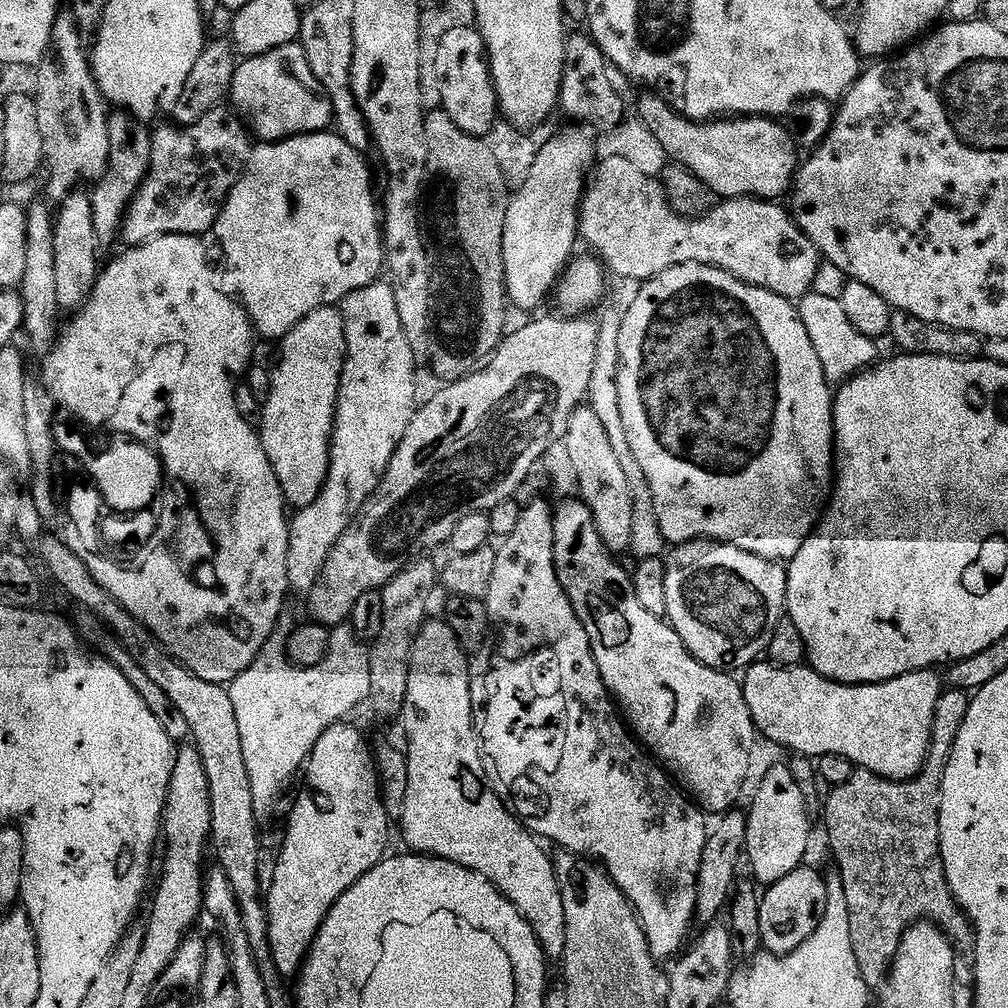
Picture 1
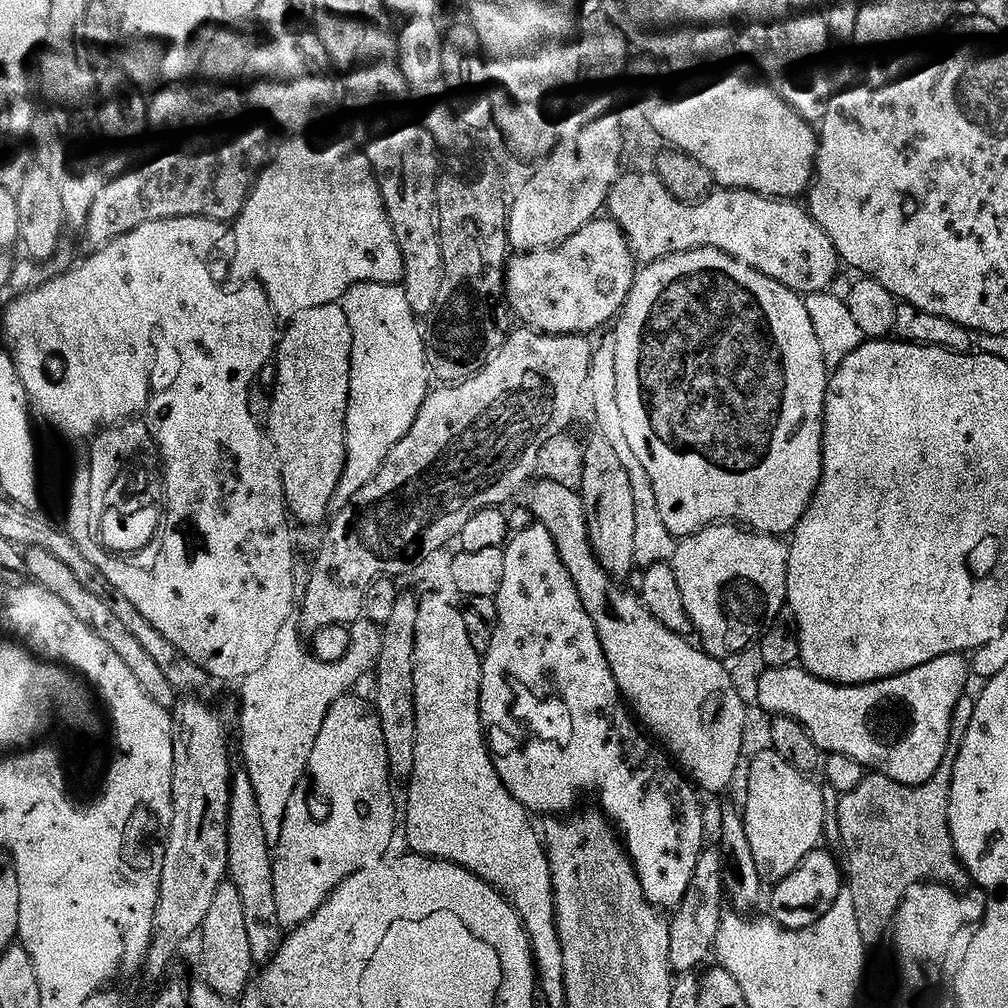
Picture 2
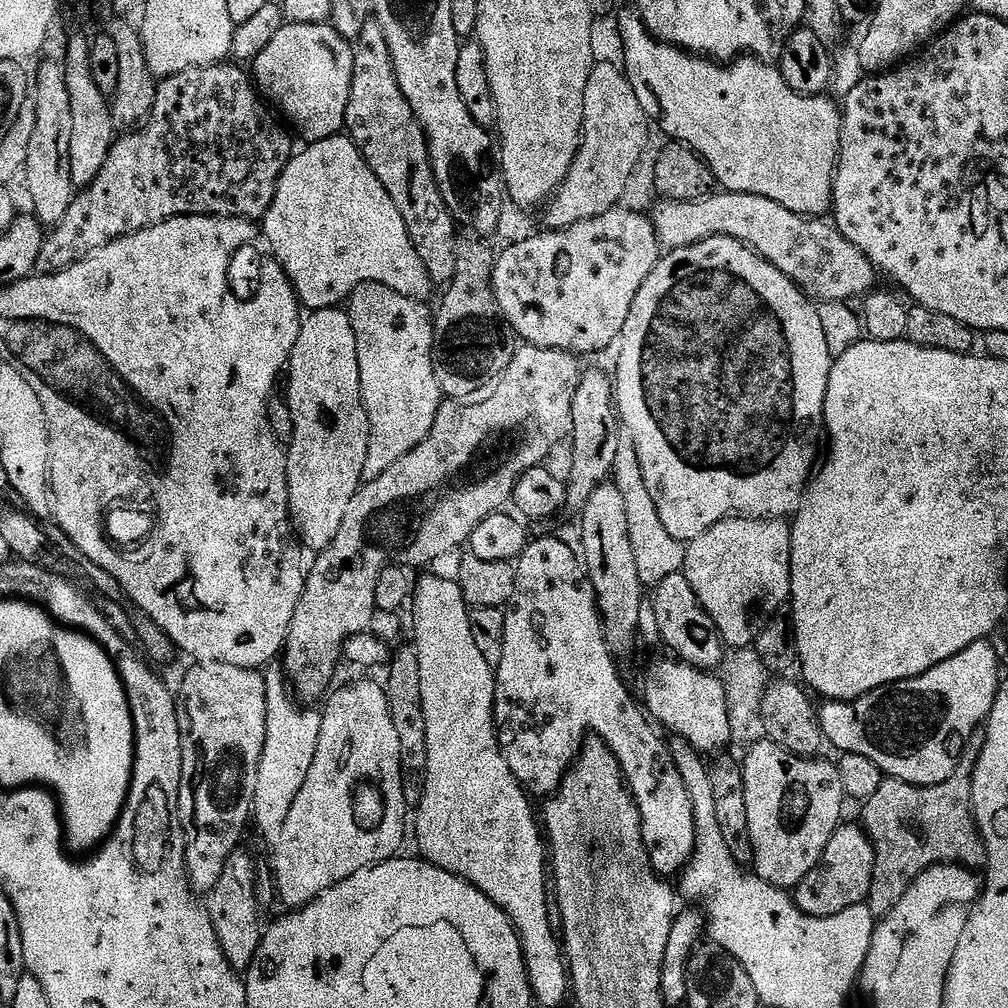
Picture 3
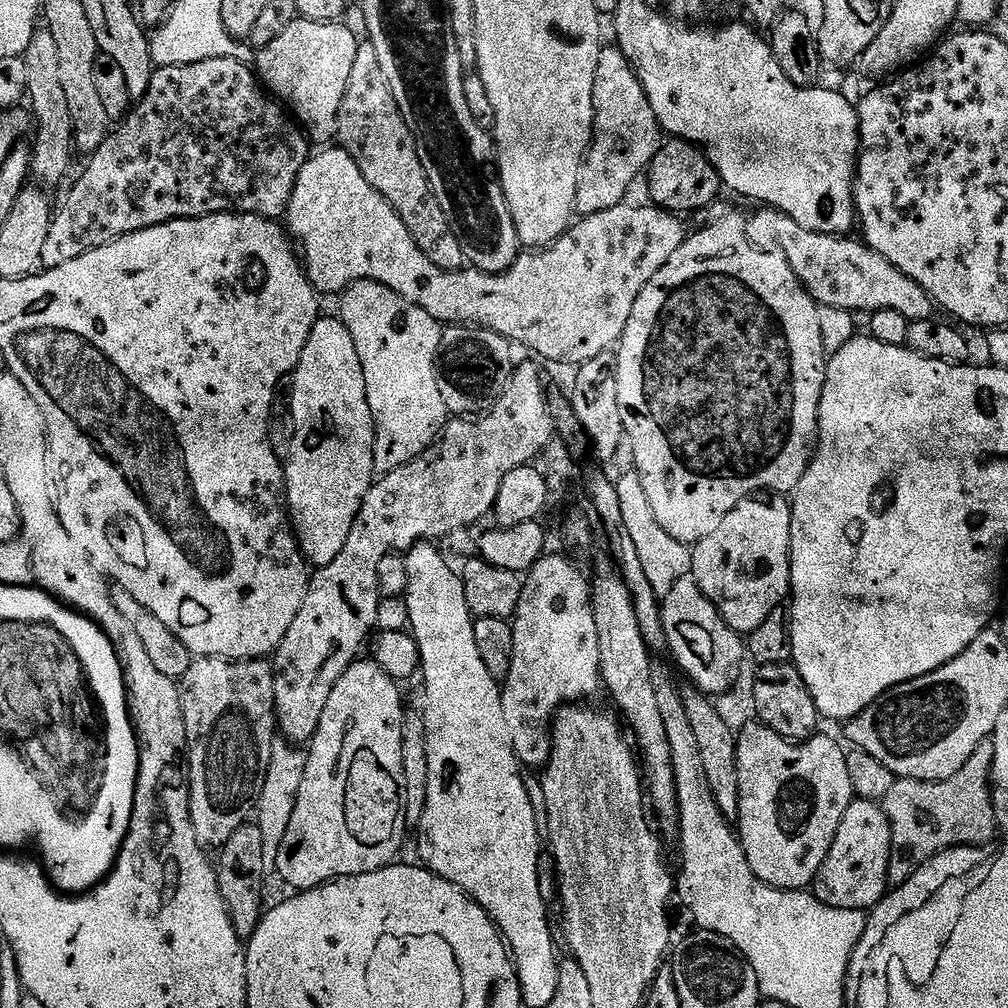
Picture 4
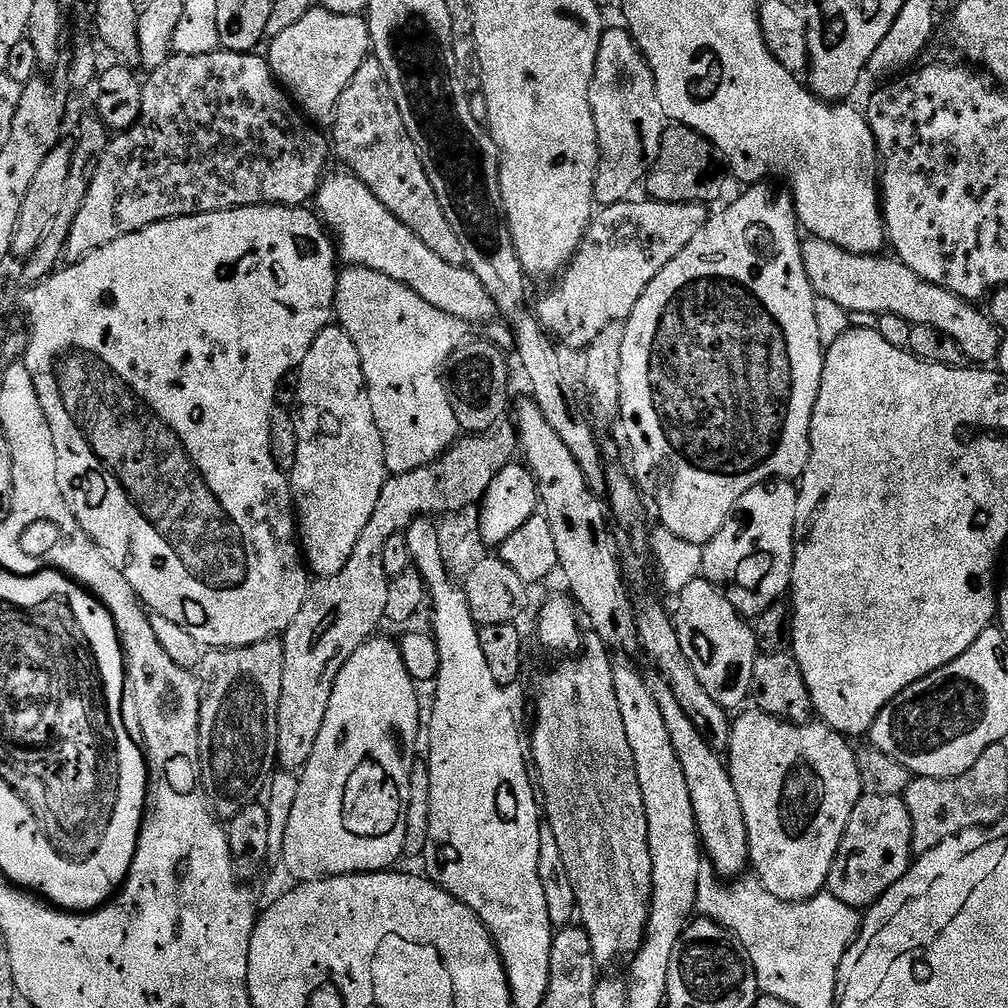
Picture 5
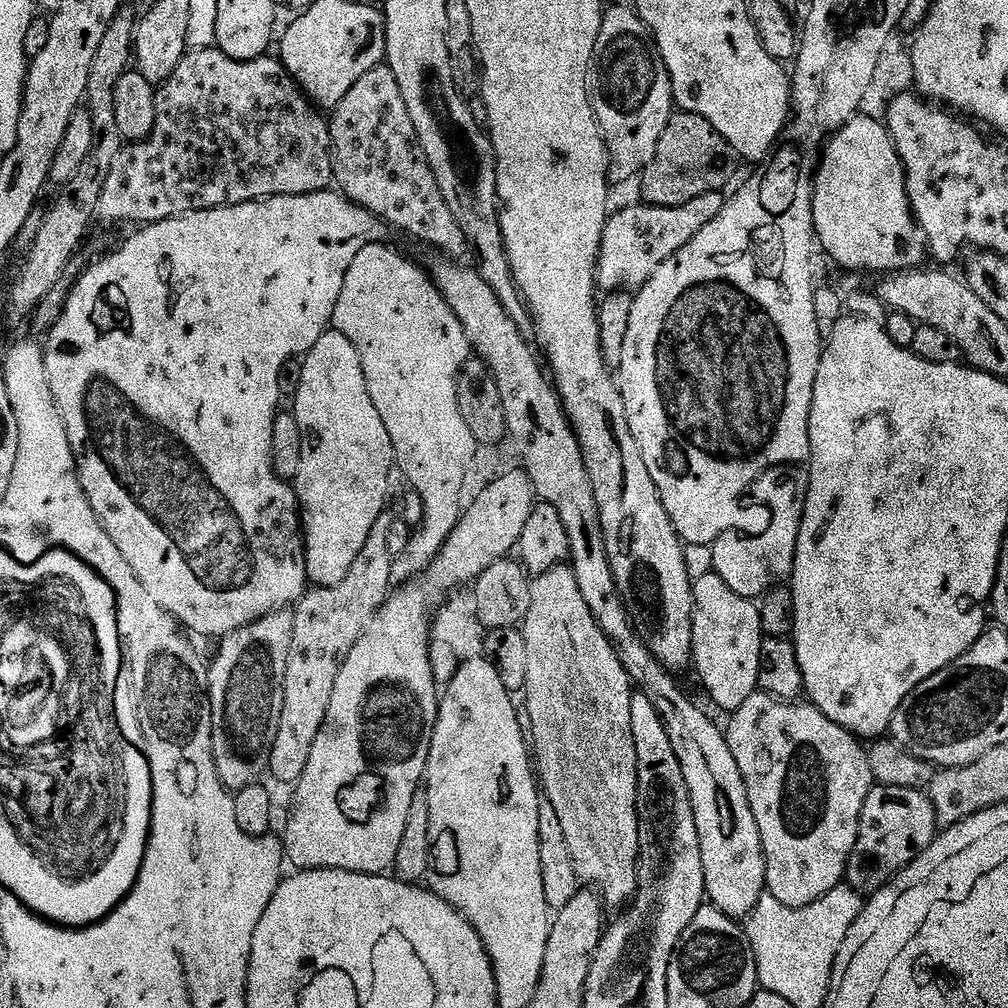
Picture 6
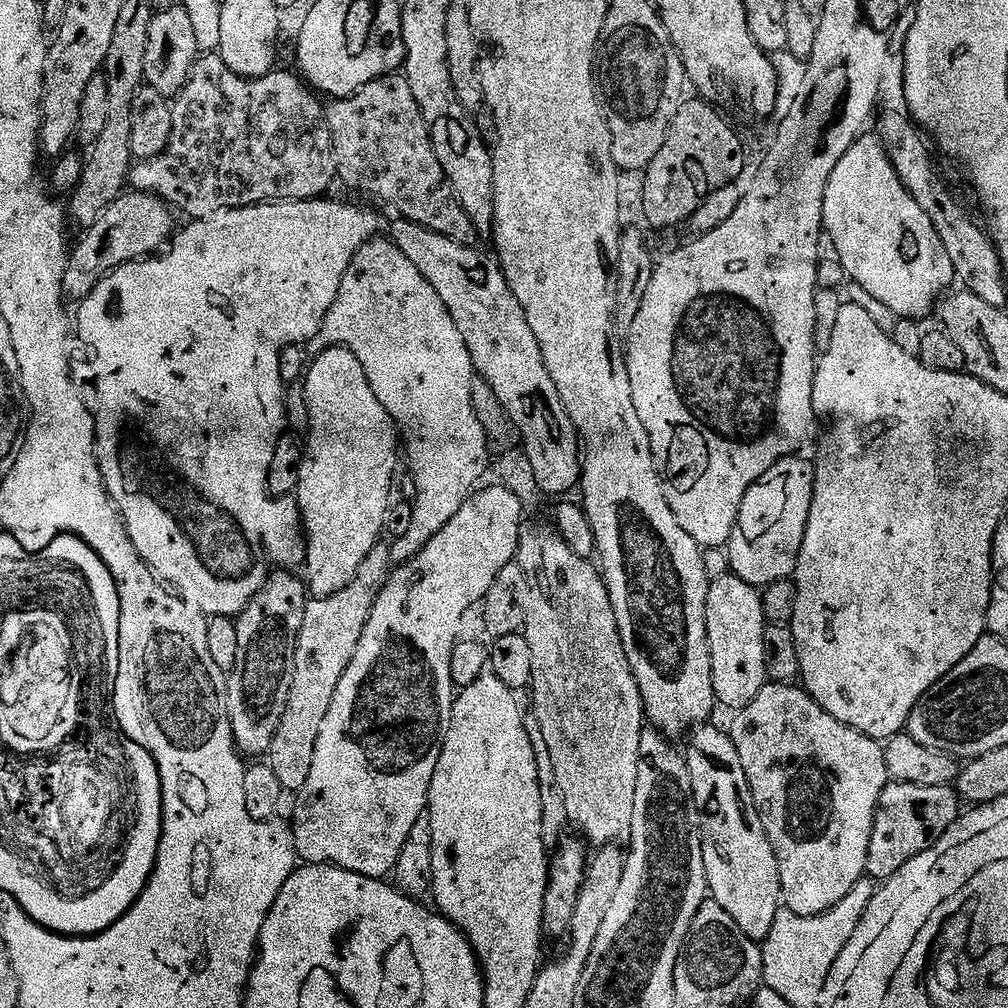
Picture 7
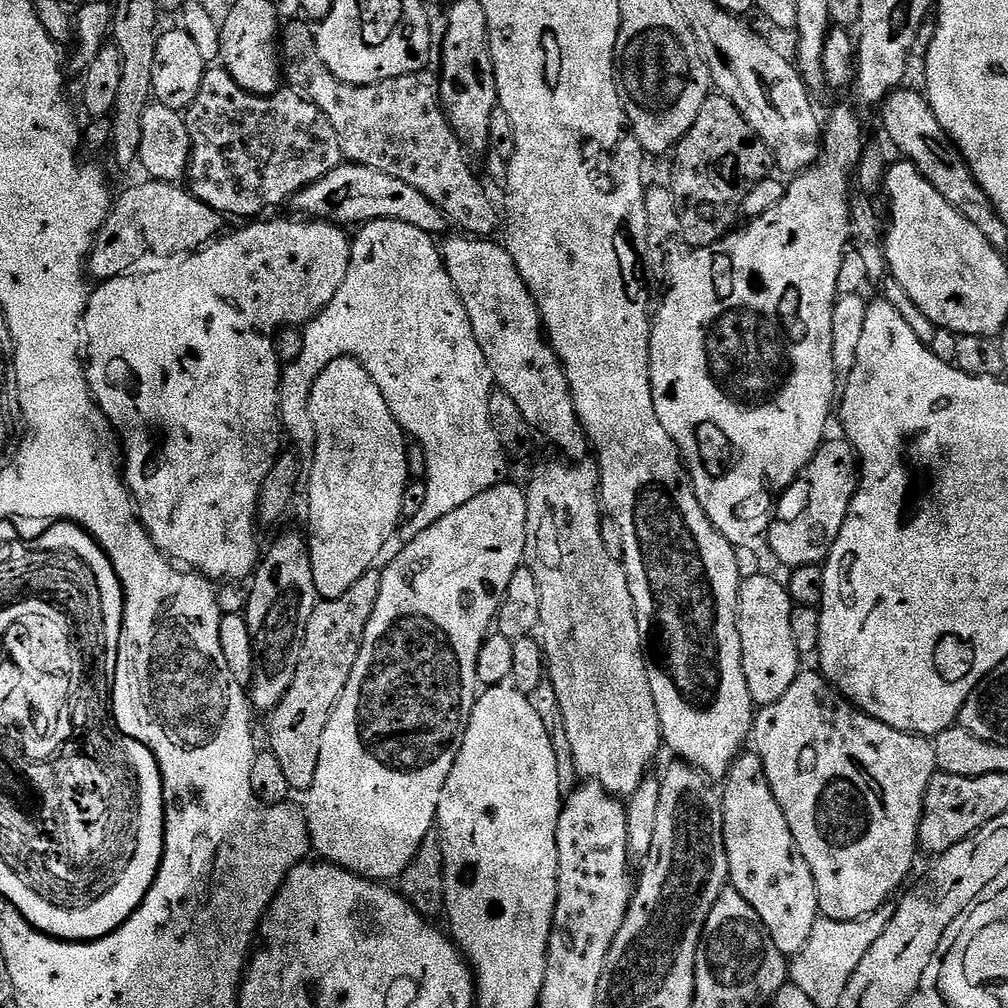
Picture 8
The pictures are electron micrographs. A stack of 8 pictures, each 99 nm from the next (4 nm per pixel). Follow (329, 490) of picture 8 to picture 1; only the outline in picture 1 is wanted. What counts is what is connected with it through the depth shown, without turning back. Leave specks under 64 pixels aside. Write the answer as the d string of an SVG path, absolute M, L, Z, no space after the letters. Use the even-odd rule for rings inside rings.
M339 307L319 308L298 322L279 341L280 361L272 372L272 389L268 401L262 404L264 429L259 429L260 440L269 462L276 471L277 482L281 486L285 505L299 510L310 506L324 488L328 476L328 464L332 461L332 439L336 426L336 403L340 393L340 375L344 372L344 361L348 355L346 330Z

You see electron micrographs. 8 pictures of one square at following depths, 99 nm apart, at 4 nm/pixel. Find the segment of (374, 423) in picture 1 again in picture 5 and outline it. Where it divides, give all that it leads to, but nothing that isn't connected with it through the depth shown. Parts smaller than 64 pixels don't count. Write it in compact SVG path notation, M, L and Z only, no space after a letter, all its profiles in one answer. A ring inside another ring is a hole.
M361 266L345 267L337 275L334 316L339 327L348 332L360 348L364 381L374 410L374 422L382 434L389 473L418 470L443 456L456 443L462 429L450 406L446 380L443 375L440 377L440 371L444 363L447 365L451 361L453 350L465 343L465 321L438 310L438 306L426 302L426 298L416 294L410 286Z

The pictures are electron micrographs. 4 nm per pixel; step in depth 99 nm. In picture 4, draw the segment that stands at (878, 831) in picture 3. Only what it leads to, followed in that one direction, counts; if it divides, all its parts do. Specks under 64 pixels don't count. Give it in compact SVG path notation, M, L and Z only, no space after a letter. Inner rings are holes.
M989 738L978 742L978 750L970 754L966 766L945 780L905 780L893 779L890 794L886 794L882 807L890 822L892 835L892 857L888 863L888 883L892 886L905 884L923 864L928 864L940 852L947 848L970 848L988 846L998 836L996 811L992 805L992 763L994 762L994 742Z

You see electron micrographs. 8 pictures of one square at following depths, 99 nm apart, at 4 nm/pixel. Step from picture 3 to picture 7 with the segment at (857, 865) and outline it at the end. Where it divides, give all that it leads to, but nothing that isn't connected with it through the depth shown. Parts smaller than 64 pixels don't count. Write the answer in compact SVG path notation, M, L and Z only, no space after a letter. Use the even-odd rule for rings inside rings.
M899 782L889 783L880 796L876 821L868 847L867 875L873 881L888 880L910 858L930 850L954 826L962 815L961 797L952 786L914 786Z

